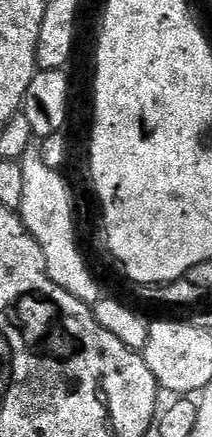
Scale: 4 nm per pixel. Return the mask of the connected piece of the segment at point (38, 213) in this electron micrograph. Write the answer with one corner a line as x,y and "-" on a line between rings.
30,152
20,159
23,168
23,200
20,216
25,227
35,236
39,248
43,248
45,272
59,288
71,292
84,302
95,304
103,296
103,290
97,287
81,250
77,247
77,226
73,223
73,194
65,183
64,173
53,170
41,158
40,153

